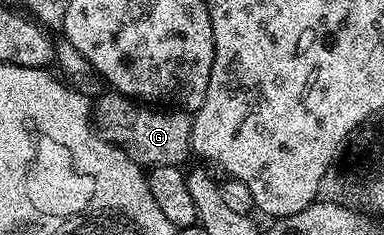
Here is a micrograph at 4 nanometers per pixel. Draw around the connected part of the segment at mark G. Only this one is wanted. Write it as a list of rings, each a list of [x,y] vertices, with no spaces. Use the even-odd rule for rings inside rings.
[[[108,90],[105,96],[94,100],[94,124],[102,133],[103,139],[110,144],[121,148],[130,159],[140,165],[141,169],[151,170],[158,166],[180,166],[183,160],[190,156],[190,145],[192,143],[192,116],[184,110],[164,110],[159,112],[159,107],[145,106],[135,99],[120,95],[115,90]]]

